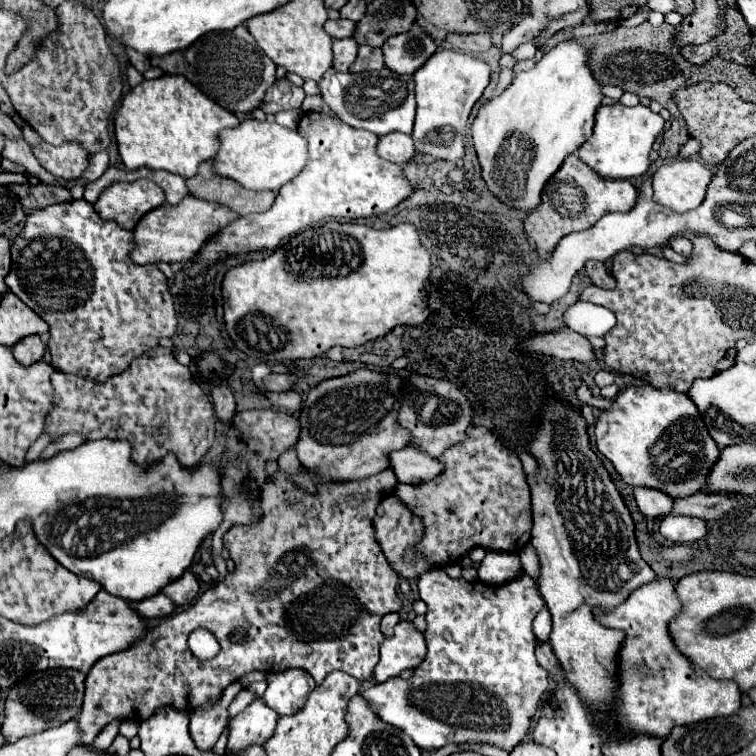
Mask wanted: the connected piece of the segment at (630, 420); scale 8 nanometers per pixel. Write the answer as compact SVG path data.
M633 386L623 390L611 404L609 410L601 410L595 422L595 438L597 448L603 456L607 456L621 480L633 488L659 488L663 494L671 498L687 498L699 490L707 480L707 472L711 472L715 460L719 460L719 448L715 440L709 436L695 404L687 394L679 394L671 388L657 390L653 386Z

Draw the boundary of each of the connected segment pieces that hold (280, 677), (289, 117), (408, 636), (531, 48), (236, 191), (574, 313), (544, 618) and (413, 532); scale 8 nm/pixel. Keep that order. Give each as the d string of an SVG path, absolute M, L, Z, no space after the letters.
M299 668L269 674L267 682L269 686L263 694L263 702L279 716L299 712L307 702L307 694L315 688L315 680Z
M285 110L278 112L275 116L275 121L282 125L285 124L285 127L288 127L289 129L296 129L298 126L298 121L300 118L300 115L298 112L294 110Z
M401 620L395 626L395 634L381 644L381 660L375 668L373 680L377 684L399 676L407 668L417 668L425 658L425 638L423 634L409 622Z
M527 42L527 44L521 44L521 46L513 52L513 58L515 58L517 62L521 62L521 60L531 60L531 58L535 56L535 52L537 52L537 46L535 46L533 42Z
M211 160L203 162L199 166L197 176L187 178L185 186L191 196L207 200L207 202L217 202L239 216L247 216L251 212L265 212L271 208L275 194L273 192L251 192L245 190L241 184L235 184L229 178L221 178L211 172Z
M577 300L567 308L565 324L581 336L605 336L615 326L615 314L603 306Z
M543 608L537 618L533 620L533 632L537 636L539 642L547 642L549 634L551 634L551 614L547 608Z
M387 496L381 500L381 504L377 506L377 516L373 520L375 524L375 536L377 536L377 542L381 544L381 550L385 554L385 558L391 562L391 566L395 568L395 572L407 580L413 580L417 576L421 576L425 570L431 568L431 564L427 560L415 560L415 562L405 562L403 560L403 554L407 548L411 548L415 542L421 540L423 536L423 522L413 514L409 512L409 508L405 504L401 504L395 496Z

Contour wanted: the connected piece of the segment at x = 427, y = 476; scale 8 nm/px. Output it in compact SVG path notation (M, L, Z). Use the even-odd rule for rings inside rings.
M411 446L401 448L399 452L391 452L389 460L397 480L405 484L427 482L443 470L443 464L437 458L431 458L425 452Z

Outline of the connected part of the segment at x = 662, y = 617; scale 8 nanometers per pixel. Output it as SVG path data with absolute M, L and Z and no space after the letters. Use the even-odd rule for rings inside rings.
M657 578L631 592L615 610L597 616L607 628L625 630L627 634L619 652L619 688L611 728L665 738L675 726L715 716L731 716L741 708L741 692L735 682L711 678L675 648L667 624L679 610L681 602L677 600L671 580Z

